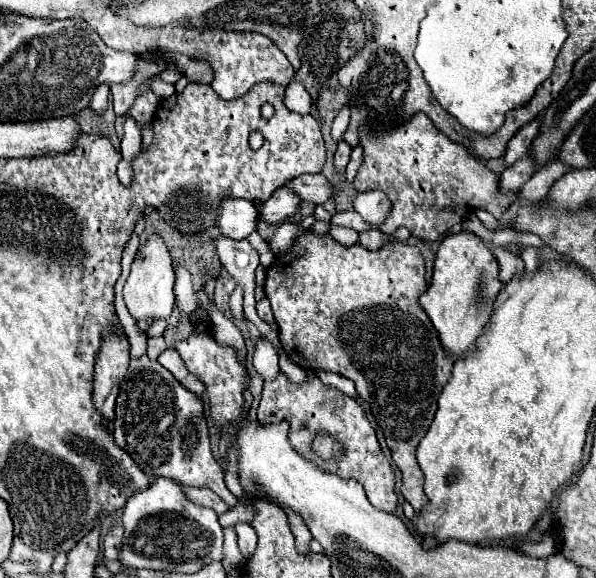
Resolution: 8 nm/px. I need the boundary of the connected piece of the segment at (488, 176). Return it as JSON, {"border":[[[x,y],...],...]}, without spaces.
{"border":[[[416,113],[404,125],[382,135],[372,135],[360,127],[360,145],[364,149],[364,161],[356,173],[354,187],[358,191],[380,189],[388,195],[392,201],[390,219],[378,225],[378,229],[388,235],[404,225],[414,237],[436,241],[450,227],[462,223],[474,209],[486,209],[500,219],[518,197],[500,195],[496,189],[498,177],[462,145],[440,133],[424,113]]]}

